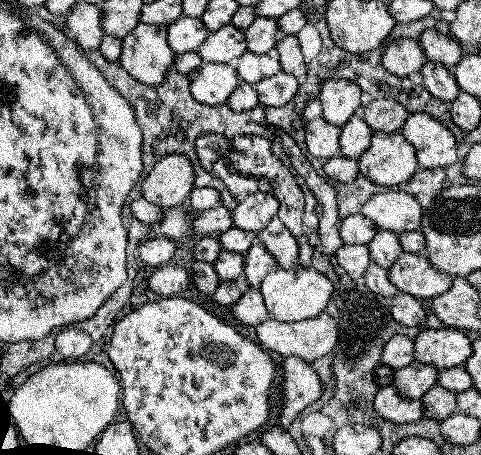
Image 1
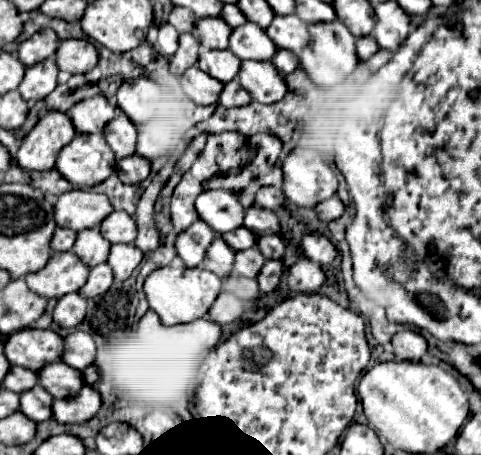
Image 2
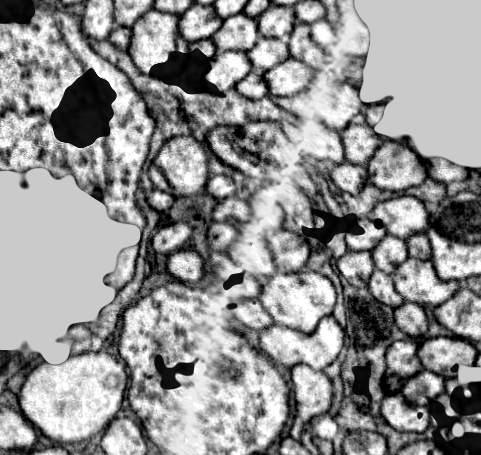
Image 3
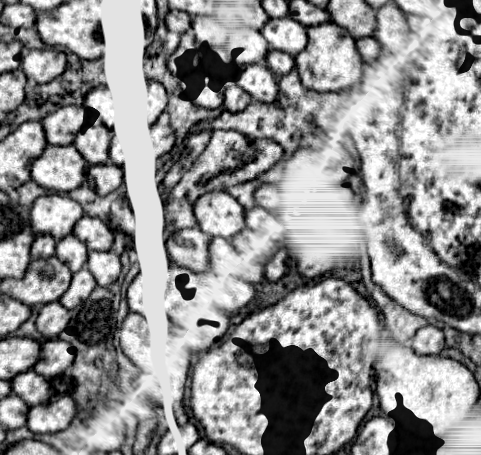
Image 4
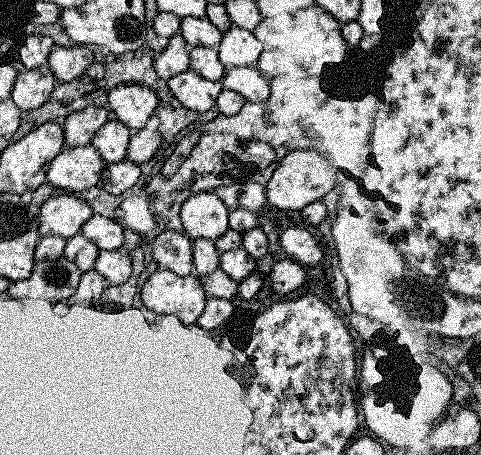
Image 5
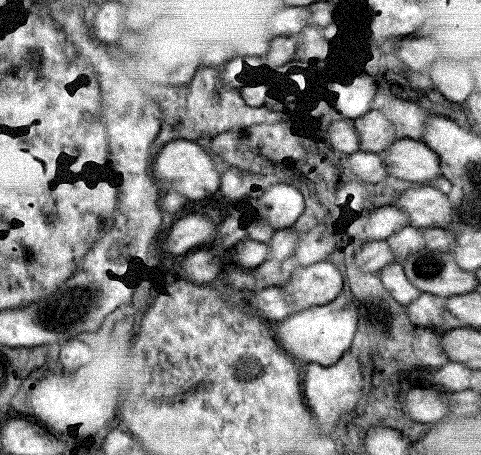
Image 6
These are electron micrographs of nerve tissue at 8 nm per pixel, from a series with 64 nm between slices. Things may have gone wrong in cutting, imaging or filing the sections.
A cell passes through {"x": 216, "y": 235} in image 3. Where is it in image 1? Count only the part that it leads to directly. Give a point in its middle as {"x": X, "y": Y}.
{"x": 205, "y": 250}

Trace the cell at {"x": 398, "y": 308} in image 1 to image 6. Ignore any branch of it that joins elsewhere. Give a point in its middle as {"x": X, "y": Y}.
{"x": 423, "y": 313}

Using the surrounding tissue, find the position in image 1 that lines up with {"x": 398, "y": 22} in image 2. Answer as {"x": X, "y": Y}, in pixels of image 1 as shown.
{"x": 82, "y": 22}

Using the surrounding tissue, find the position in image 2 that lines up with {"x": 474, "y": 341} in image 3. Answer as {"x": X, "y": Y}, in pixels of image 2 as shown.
{"x": 3, "y": 333}

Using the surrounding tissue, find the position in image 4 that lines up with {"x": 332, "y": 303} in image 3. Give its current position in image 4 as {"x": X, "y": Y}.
{"x": 132, "y": 304}

